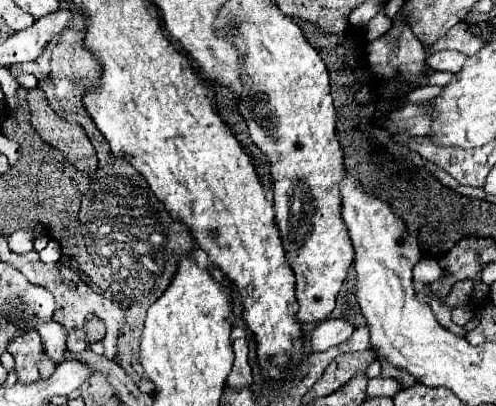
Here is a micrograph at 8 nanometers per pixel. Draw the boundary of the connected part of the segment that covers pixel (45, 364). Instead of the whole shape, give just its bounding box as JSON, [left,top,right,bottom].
[38,353,56,379]

